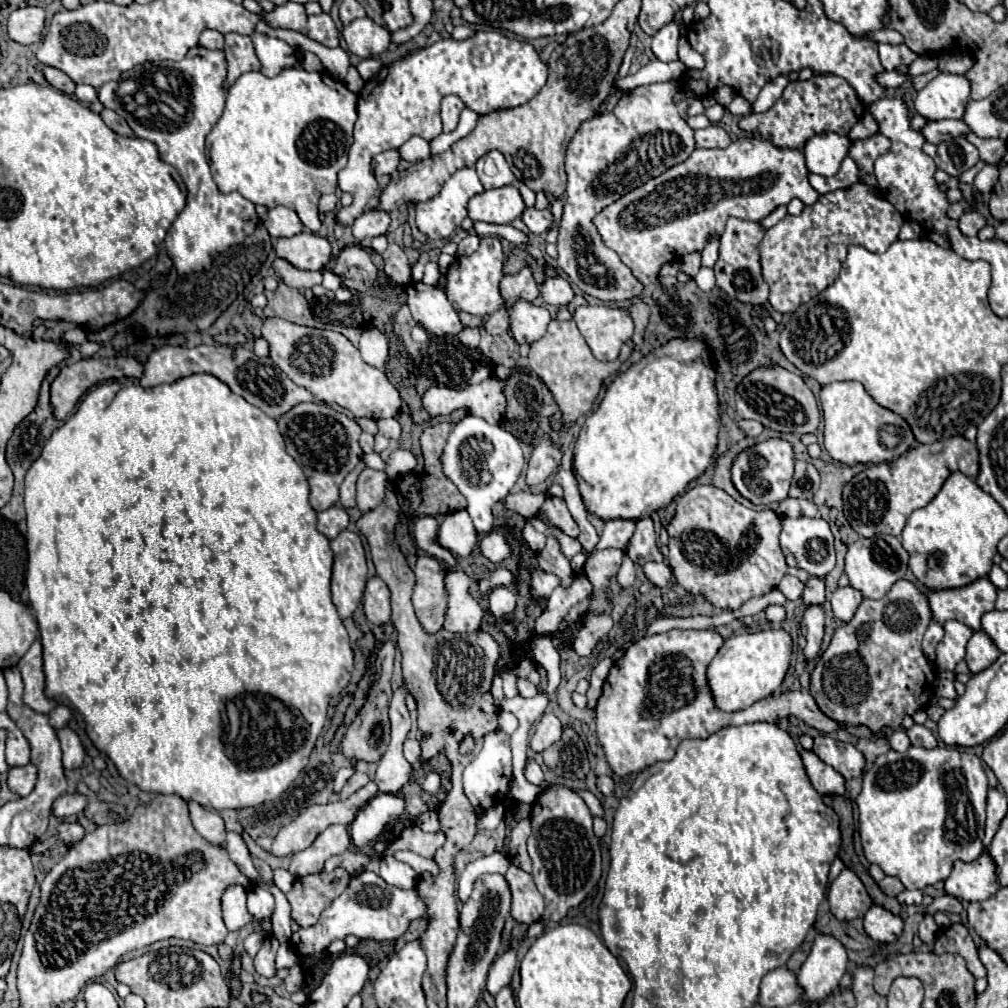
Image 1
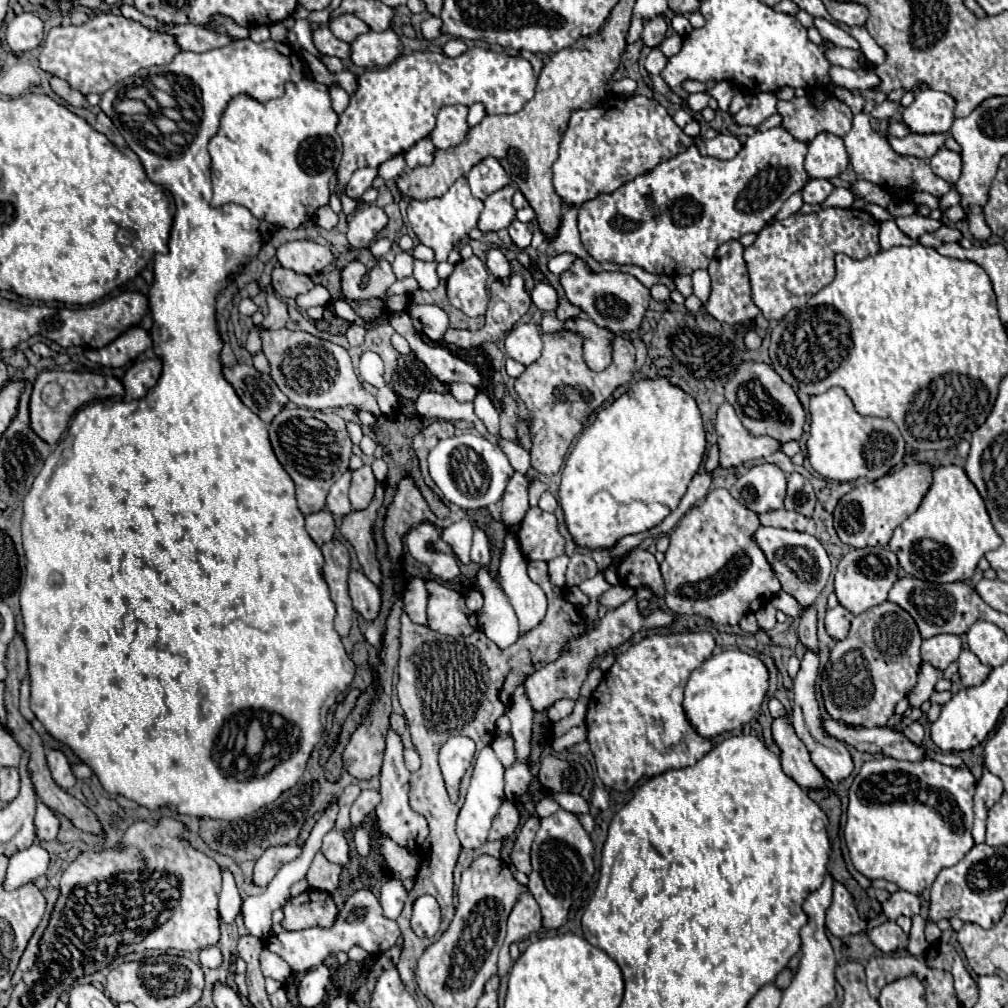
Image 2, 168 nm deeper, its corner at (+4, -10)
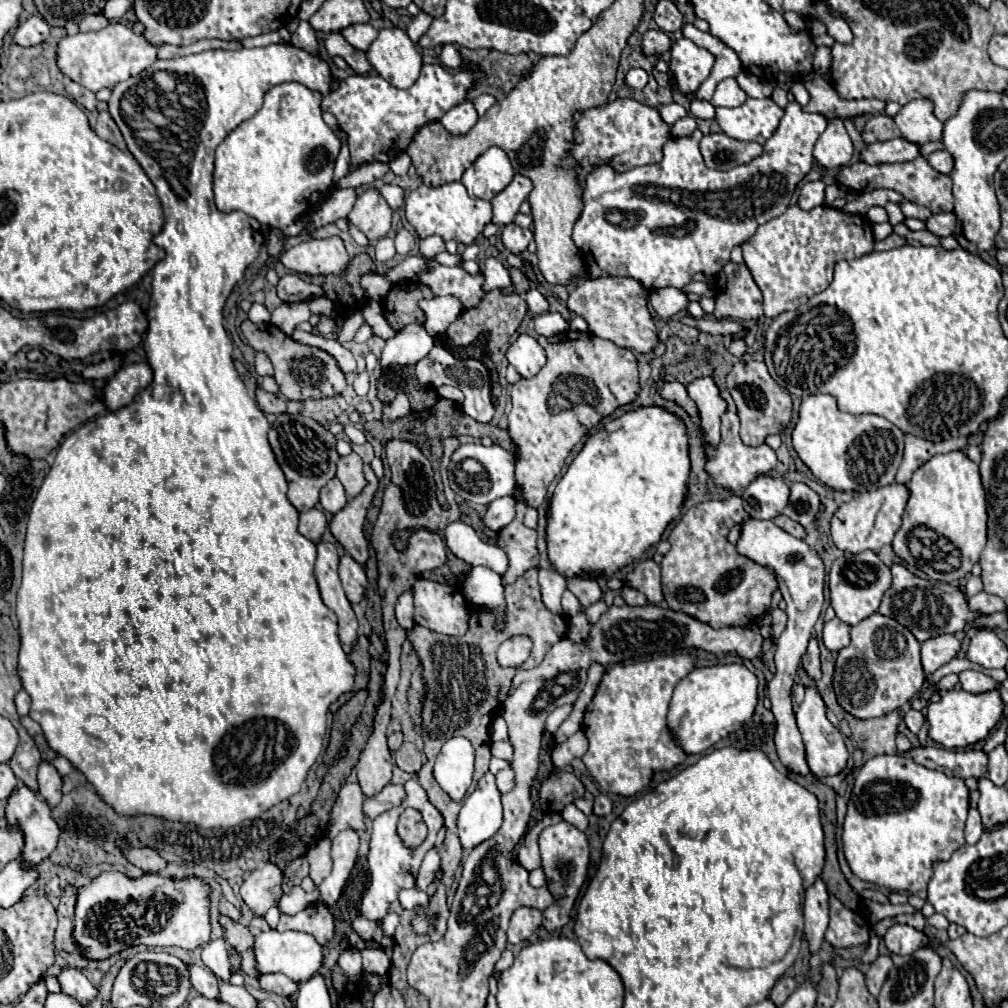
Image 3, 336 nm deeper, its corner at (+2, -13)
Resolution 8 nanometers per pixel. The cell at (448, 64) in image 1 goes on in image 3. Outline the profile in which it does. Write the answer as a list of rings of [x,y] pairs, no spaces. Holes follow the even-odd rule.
[[[425,64],[421,68],[419,80],[409,90],[399,90],[391,86],[387,80],[383,80],[379,74],[367,74],[367,76],[353,74],[345,78],[337,86],[337,90],[323,94],[321,110],[331,112],[339,120],[339,126],[347,132],[349,150],[351,150],[351,168],[355,168],[355,164],[375,162],[375,160],[391,162],[397,154],[401,154],[407,148],[411,136],[423,124],[439,120],[447,110],[457,106],[479,78],[483,78],[483,72],[477,70],[449,72],[443,66]]]

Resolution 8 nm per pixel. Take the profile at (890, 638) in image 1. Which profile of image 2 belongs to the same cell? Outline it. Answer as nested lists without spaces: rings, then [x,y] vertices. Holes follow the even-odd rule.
[[[891,601],[857,615],[849,635],[831,649],[829,663],[821,675],[827,713],[847,725],[885,727],[895,705],[905,699],[917,683],[921,643],[923,639],[913,617]]]

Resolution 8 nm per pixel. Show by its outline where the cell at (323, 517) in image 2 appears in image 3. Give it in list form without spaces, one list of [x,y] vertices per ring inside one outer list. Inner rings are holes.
[[[311,508],[299,514],[299,532],[311,542],[319,542],[325,528],[327,528],[327,518],[319,508]]]

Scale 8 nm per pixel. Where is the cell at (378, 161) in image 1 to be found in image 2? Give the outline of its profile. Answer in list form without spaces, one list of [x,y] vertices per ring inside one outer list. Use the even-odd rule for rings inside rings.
[[[369,167],[357,169],[357,173],[353,173],[353,177],[349,181],[349,193],[347,195],[349,197],[363,195],[371,187],[371,183],[373,183],[375,177],[377,177],[377,169],[369,169]]]

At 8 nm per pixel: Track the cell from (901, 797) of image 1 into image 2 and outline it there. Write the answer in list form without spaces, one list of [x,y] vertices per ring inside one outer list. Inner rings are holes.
[[[891,757],[867,761],[861,767],[859,775],[853,779],[853,785],[849,789],[845,843],[847,843],[847,849],[849,849],[849,855],[851,855],[851,861],[853,861],[855,869],[861,871],[867,879],[885,879],[885,881],[895,883],[903,891],[909,891],[913,895],[921,895],[923,889],[929,889],[933,885],[933,881],[943,871],[943,867],[957,865],[971,851],[971,847],[975,845],[973,835],[971,835],[971,829],[973,829],[973,793],[975,793],[975,785],[977,785],[977,781],[975,781],[975,777],[973,777],[973,773],[969,769],[947,767],[947,765],[941,765],[941,763],[931,761],[931,759],[923,759],[923,761],[915,761],[915,763],[911,763],[911,761],[897,761],[897,759],[891,759]]]

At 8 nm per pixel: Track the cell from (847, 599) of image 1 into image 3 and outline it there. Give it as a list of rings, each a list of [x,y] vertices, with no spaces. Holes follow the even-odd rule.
[[[839,618],[825,622],[823,628],[823,644],[829,650],[841,650],[849,644],[849,626],[843,624]]]

